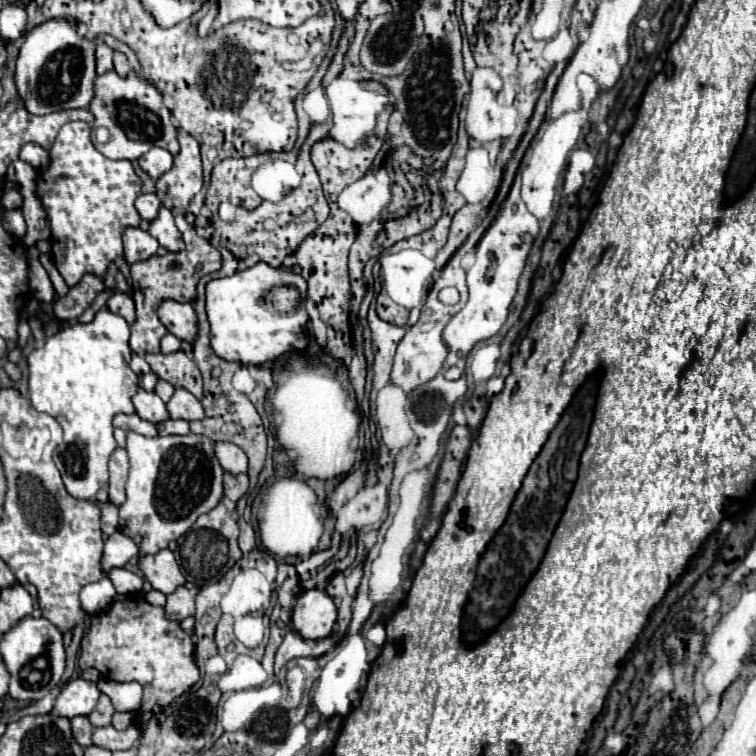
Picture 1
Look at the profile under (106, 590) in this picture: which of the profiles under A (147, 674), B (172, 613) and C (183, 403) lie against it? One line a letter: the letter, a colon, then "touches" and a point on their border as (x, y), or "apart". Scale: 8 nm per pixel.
A: touches (101, 611)
B: apart
C: apart

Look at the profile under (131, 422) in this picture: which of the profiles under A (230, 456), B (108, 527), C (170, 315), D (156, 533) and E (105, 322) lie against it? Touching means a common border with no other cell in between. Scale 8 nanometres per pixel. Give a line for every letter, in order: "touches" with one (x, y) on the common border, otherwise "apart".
A: apart
B: apart
C: apart
D: touches (141, 434)
E: touches (120, 413)

